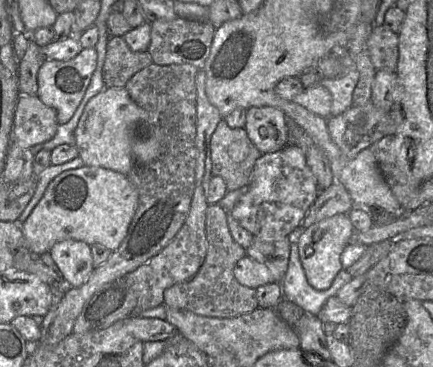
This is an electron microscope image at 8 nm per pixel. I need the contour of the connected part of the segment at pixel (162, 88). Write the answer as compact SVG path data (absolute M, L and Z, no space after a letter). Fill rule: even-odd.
M150 64L135 73L125 84L131 99L148 112L147 120L138 123L132 135L132 155L134 165L127 175L138 193L138 205L130 222L127 234L119 247L111 252L108 259L94 268L88 280L79 287L69 288L61 302L51 308L40 321L40 339L37 345L53 346L73 333L73 325L85 304L104 285L118 277L136 270L157 255L182 227L190 208L195 178L196 159L196 86L195 75L198 69L189 64L157 65Z

